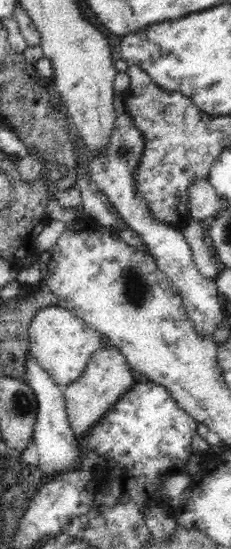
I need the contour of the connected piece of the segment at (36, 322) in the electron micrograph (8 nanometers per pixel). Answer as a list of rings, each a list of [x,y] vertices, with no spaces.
[[[59,304],[44,307],[32,318],[29,327],[30,346],[28,352],[37,363],[52,377],[56,384],[72,384],[82,376],[89,360],[96,349],[102,348],[107,339],[95,329],[87,326],[72,311],[62,308]]]

